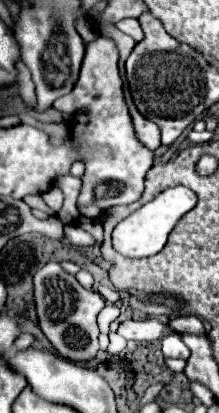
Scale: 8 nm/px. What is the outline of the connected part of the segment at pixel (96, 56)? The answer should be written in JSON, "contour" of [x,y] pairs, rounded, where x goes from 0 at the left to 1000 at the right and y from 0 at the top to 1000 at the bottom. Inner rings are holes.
{"contour":[[[457,87],[393,111],[365,189],[320,228],[247,247],[247,262],[338,276],[311,305],[393,378],[393,421],[374,431],[356,499],[438,494],[484,508],[530,494],[621,489],[658,465],[658,426],[703,397],[703,368],[621,334],[539,179],[539,116],[511,97]]]}

